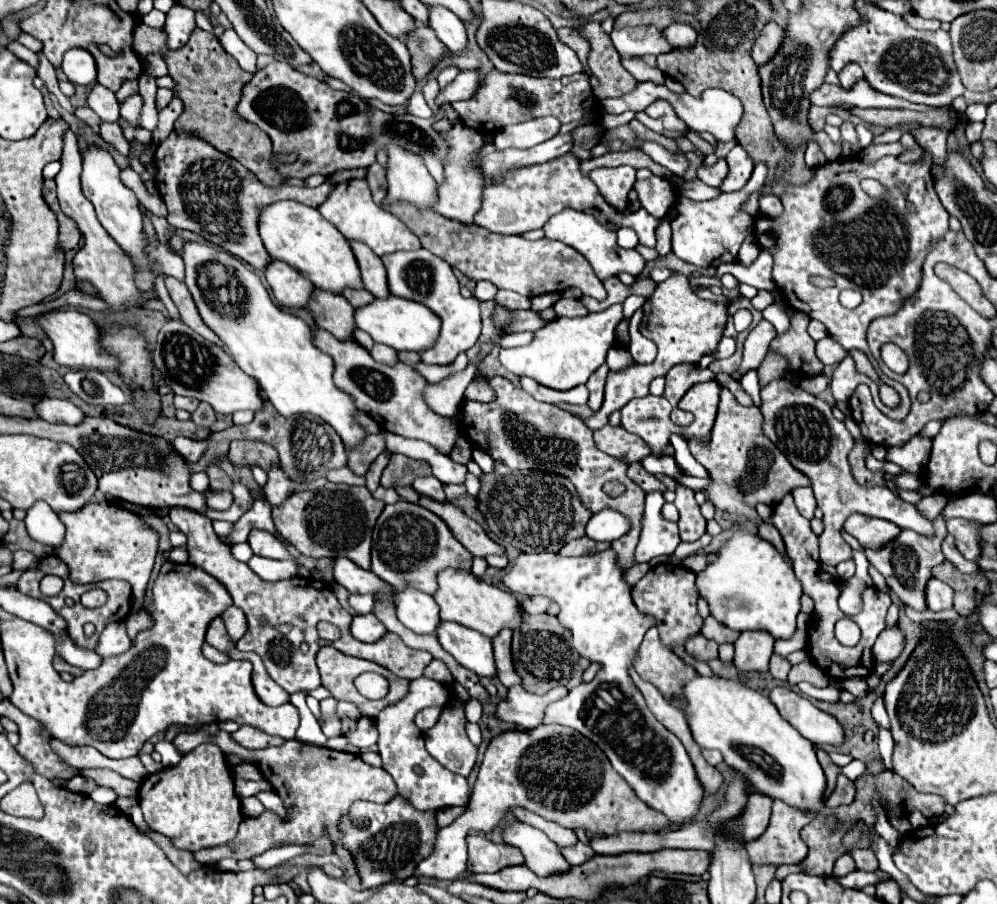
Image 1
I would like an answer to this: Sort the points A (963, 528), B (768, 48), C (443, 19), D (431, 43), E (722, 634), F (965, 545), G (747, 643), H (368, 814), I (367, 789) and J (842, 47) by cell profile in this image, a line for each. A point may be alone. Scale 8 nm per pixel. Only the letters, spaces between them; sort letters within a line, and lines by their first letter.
A F
B
C
D
E
G
H
I
J

